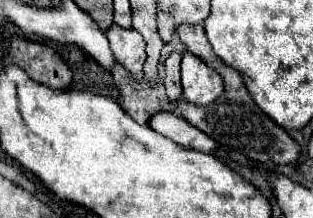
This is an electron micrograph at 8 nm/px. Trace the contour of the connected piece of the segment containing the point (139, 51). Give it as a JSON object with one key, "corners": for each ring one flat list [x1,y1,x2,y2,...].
{"corners":[[113,23,109,27,109,31,107,31,107,37,109,37,111,49,113,49,117,61,127,71,131,71,135,75,141,75,143,63,147,59,143,35,139,31,135,31,135,29,123,29,123,27]]}

